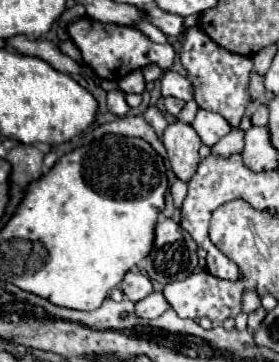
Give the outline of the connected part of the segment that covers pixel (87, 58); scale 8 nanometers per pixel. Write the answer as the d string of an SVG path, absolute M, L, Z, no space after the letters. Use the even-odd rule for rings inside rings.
M81 18L77 22L71 22L67 26L69 36L77 44L77 48L83 54L83 62L91 66L91 70L103 78L103 80L113 80L119 82L125 74L139 70L147 64L157 64L161 70L169 70L175 58L175 52L171 44L155 44L151 42L145 34L131 26L117 26L117 24L103 24L91 18Z

